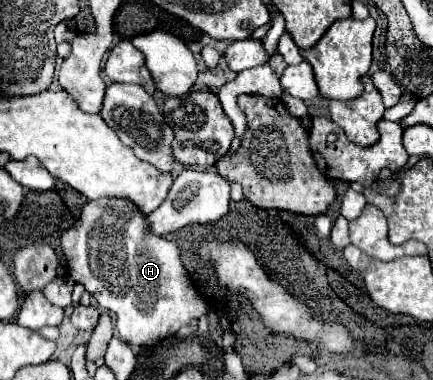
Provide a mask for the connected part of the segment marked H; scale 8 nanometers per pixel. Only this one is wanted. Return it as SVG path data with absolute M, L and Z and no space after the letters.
M100 199L98 203L86 203L78 221L62 233L62 251L70 267L70 277L82 283L86 291L96 297L100 307L116 313L116 327L122 341L134 345L152 345L178 333L184 325L206 313L206 301L196 293L180 261L178 245L156 235L146 235L144 223L146 217L140 215L132 203L124 203L122 199Z

